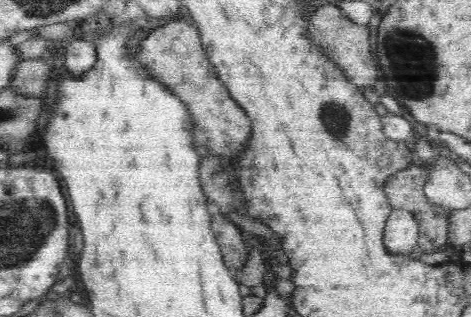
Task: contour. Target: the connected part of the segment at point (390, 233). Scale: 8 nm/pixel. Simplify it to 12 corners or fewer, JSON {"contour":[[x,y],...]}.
{"contour":[[392,209],[383,243],[390,253],[420,253],[415,215]]}

